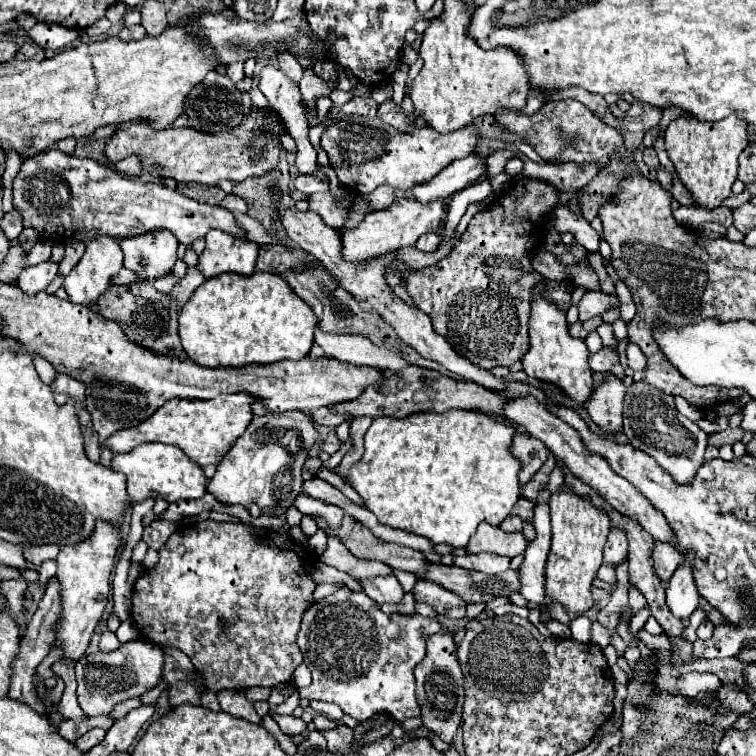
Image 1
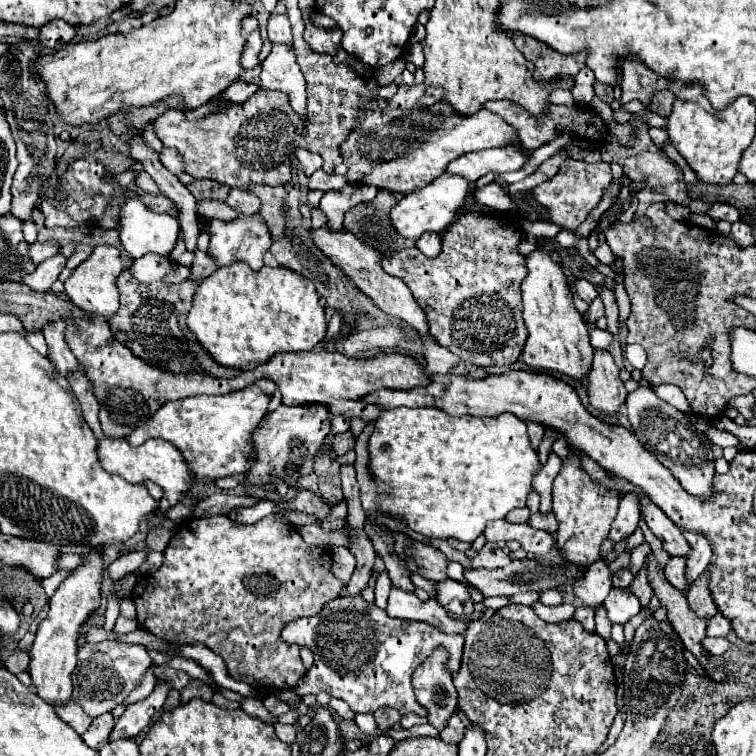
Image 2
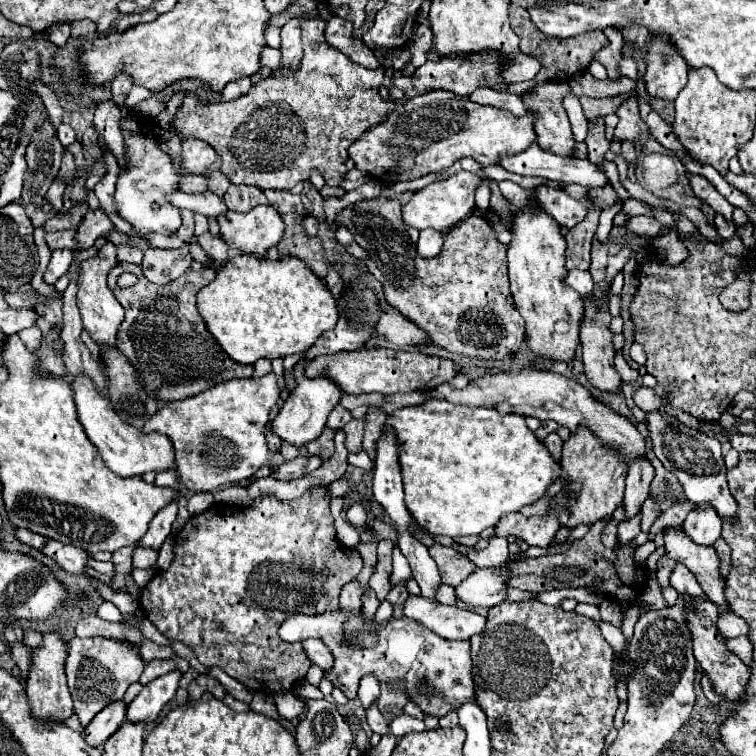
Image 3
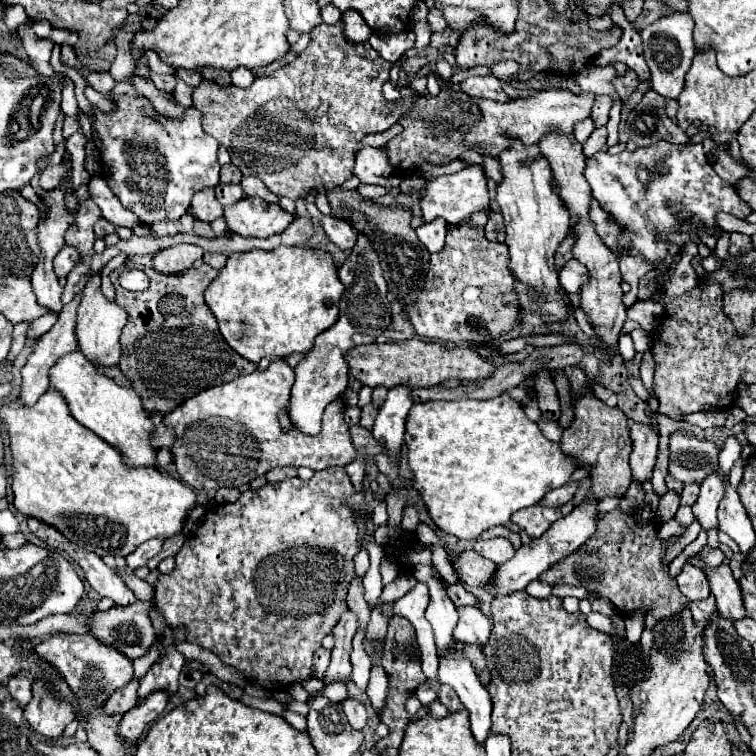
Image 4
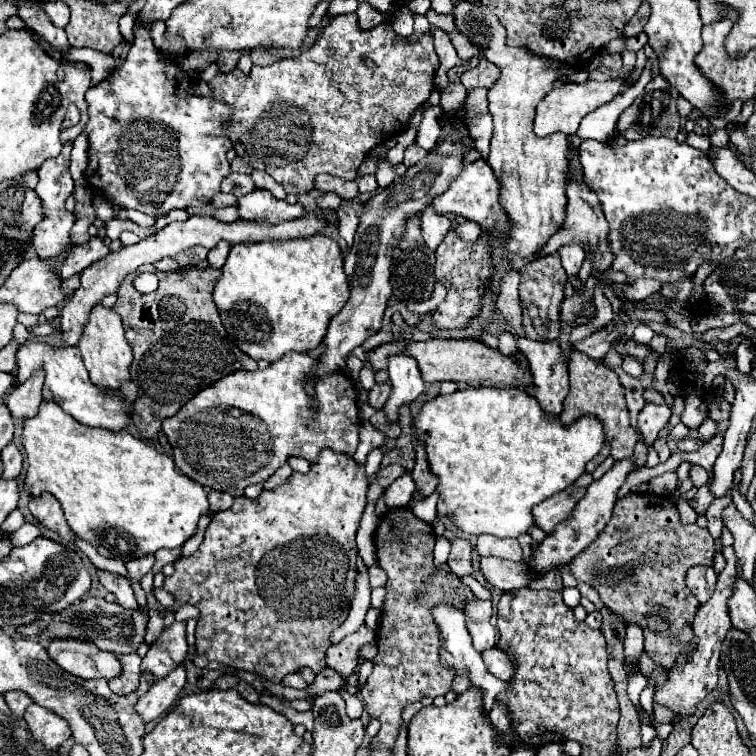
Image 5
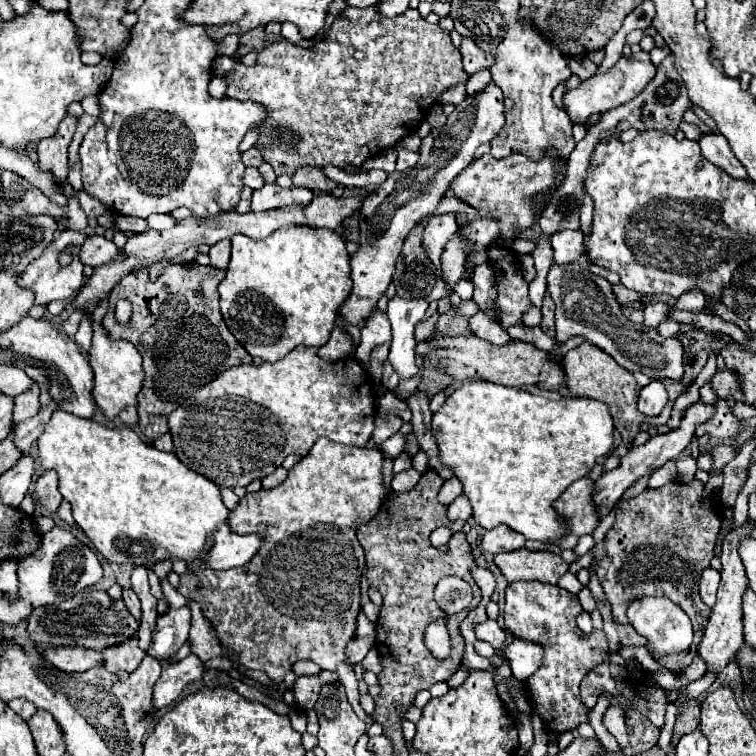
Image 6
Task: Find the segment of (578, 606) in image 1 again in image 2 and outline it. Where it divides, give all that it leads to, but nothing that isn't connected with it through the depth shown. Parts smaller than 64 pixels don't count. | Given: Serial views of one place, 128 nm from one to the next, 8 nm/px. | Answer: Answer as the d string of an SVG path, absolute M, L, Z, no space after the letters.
M568 456L562 464L556 480L554 480L554 516L558 520L556 530L556 548L558 552L578 568L586 570L590 564L602 558L602 542L610 532L610 524L618 512L618 494L614 490L606 490L590 480L590 476L580 468L580 460L576 456Z

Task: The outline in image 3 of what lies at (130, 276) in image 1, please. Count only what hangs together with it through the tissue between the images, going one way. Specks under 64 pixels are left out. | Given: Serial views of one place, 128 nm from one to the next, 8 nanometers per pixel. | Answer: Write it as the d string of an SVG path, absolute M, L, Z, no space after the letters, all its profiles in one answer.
M188 246L178 250L162 250L162 248L148 248L142 260L142 274L154 284L168 284L182 276L192 264L188 254Z

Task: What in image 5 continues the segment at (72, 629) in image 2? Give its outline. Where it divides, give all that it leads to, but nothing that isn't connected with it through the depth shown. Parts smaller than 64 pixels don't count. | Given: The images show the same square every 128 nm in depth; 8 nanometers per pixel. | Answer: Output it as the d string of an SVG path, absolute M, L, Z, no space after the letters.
M32 702L26 708L24 720L28 722L34 738L42 742L46 750L58 750L60 744L68 740L72 734L72 730L68 728L68 722L62 716L56 716L54 712L40 708L36 702Z

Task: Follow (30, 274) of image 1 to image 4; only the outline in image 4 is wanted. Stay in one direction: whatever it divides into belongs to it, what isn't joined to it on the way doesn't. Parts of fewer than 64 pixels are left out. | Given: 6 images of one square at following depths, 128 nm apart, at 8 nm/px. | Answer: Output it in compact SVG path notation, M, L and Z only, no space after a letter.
M64 246L54 260L54 272L56 276L68 276L68 272L74 268L74 264L78 262L78 250L72 246Z

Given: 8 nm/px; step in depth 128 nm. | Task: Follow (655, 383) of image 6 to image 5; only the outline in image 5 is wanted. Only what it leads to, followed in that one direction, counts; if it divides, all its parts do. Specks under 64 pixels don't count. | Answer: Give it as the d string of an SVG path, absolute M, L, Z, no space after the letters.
M646 404L644 410L638 414L638 432L642 434L642 442L646 446L652 446L654 440L658 438L658 432L666 426L666 422L670 420L672 412L666 404L656 406L656 404Z

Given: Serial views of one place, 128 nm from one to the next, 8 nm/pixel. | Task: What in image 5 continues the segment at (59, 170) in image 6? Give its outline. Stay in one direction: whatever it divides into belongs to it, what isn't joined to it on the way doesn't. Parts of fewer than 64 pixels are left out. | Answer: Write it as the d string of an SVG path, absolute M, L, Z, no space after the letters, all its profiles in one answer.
M72 142L64 144L60 156L46 160L46 162L42 164L42 168L38 170L36 194L38 194L38 198L42 200L44 220L42 220L40 224L36 224L32 244L34 244L36 254L38 254L40 260L42 260L42 258L44 258L44 260L48 260L48 258L58 258L58 256L62 256L64 250L72 244L68 234L70 234L70 228L72 228L72 224L74 224L76 218L74 218L74 214L68 212L66 206L64 206L66 198L68 198L68 196L72 194L72 190L74 190L74 180L72 180L72 176L70 176L70 172L68 172L68 166L70 166L70 150L72 150Z

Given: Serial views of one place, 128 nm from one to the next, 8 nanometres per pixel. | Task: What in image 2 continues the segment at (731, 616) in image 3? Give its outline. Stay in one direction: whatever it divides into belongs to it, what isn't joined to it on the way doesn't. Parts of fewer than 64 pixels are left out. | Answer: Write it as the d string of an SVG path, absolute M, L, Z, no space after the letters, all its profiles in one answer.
M718 612L714 618L710 618L708 620L708 628L706 628L706 636L728 636L728 632L730 632L732 628L730 628L730 622Z

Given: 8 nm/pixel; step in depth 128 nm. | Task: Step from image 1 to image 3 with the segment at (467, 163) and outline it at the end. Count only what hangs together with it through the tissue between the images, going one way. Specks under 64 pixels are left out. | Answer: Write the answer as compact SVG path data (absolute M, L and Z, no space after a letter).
M532 144L532 148L518 152L516 156L502 156L498 166L522 176L540 176L564 184L576 182L586 188L598 188L608 184L606 174L598 170L598 166L590 160L560 160L560 156L544 152L538 144Z

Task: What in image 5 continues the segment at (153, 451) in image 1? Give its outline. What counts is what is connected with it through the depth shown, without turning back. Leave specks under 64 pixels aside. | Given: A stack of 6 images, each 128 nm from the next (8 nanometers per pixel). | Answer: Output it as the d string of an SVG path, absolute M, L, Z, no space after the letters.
M22 344L16 352L16 362L22 364L22 370L16 374L16 382L22 384L24 378L28 378L34 370L46 372L44 382L44 400L56 402L64 412L68 412L74 420L86 426L106 428L106 430L128 430L132 408L124 402L124 394L118 392L104 392L102 388L94 386L88 378L88 372L84 368L82 356L78 348L58 348L48 344Z

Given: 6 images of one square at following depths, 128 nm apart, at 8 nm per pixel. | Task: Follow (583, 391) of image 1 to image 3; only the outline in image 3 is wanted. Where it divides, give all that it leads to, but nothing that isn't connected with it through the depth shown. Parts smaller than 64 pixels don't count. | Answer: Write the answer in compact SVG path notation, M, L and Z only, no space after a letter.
M536 208L536 212L524 210L520 214L514 214L512 236L514 238L512 238L512 244L508 248L508 276L510 276L510 290L514 296L516 308L522 314L522 318L526 320L528 348L540 358L570 362L576 356L576 350L580 344L578 332L580 332L580 320L584 320L584 302L572 288L568 288L564 284L564 276L568 274L566 258L564 258L566 240L558 232L558 222L554 218L550 218L540 208Z

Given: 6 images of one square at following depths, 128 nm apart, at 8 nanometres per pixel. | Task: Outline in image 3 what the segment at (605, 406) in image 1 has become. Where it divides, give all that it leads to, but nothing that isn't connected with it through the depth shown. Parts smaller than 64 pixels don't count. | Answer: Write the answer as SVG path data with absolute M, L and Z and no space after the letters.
M592 296L586 298L586 318L584 322L580 324L580 342L582 342L582 362L584 362L584 374L588 378L588 382L600 390L600 392L620 392L620 384L622 384L622 378L620 374L616 372L614 368L614 346L612 346L612 332L608 330L608 324L610 324L610 314L608 314L608 298L602 300L602 306L600 310L594 306L592 302Z

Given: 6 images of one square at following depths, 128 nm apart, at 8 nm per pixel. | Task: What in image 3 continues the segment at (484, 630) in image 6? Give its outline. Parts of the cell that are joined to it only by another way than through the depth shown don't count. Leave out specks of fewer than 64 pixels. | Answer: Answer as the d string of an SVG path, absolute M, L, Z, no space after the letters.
M408 596L402 612L446 640L470 640L474 634L480 634L486 624L486 618L472 610L440 604L424 596Z

